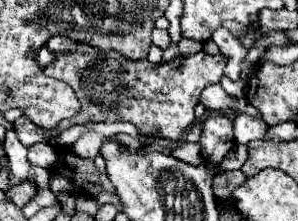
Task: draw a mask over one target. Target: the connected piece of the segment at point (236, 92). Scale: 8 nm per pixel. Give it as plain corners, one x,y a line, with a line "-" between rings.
225,75
222,76
220,80
220,85
222,88
231,96
237,98
244,98
247,83
239,79
238,81
232,81

